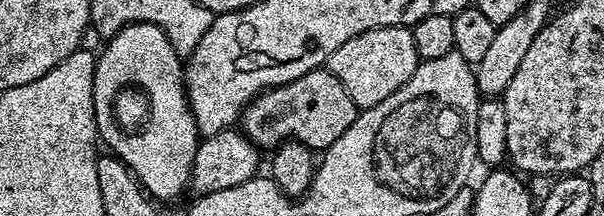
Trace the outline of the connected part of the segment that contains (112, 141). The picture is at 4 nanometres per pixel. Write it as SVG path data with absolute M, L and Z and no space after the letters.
M131 23L108 38L105 45L107 48L98 52L93 77L93 109L98 138L107 142L106 150L129 168L152 200L173 199L188 188L201 142L199 127L187 103L184 60L174 51L169 37L157 24Z

